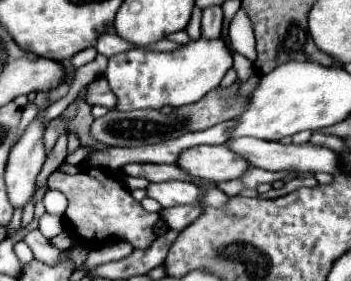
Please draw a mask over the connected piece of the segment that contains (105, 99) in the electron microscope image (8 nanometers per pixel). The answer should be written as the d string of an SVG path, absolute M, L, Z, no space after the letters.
M104 75L96 77L96 79L86 87L84 101L90 103L90 105L104 105L104 107L108 107L108 109L114 109L114 107L116 107L116 97L114 97L114 93L110 91L108 81L106 81Z

